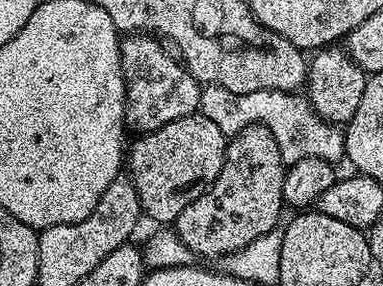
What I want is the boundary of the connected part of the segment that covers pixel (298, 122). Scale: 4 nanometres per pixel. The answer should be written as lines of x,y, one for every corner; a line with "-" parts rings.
206,84
199,93
199,111
209,121
214,121
217,129
221,129
228,136
233,136
241,129
245,129
251,123
261,123
273,133
275,139
280,140
279,148
281,157
287,161
292,157
301,155
316,155
322,159
339,161
344,158
344,132
336,124
326,123
314,109
306,98
299,93
288,93
285,91
258,91
257,93
233,93
221,85

